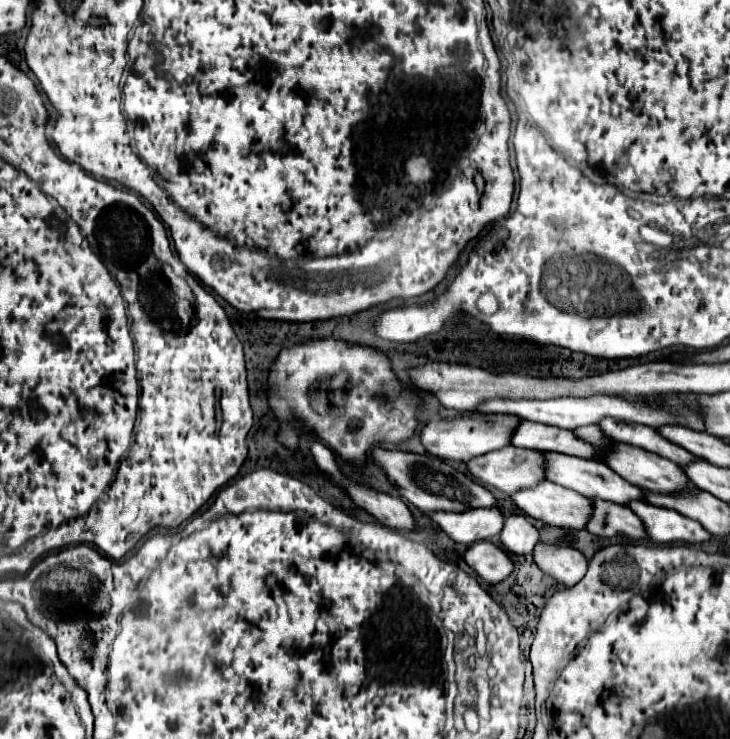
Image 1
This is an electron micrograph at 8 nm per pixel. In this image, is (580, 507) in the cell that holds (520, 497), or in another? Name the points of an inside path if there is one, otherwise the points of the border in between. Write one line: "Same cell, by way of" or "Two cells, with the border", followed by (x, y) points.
Same cell, by way of (551, 501)

